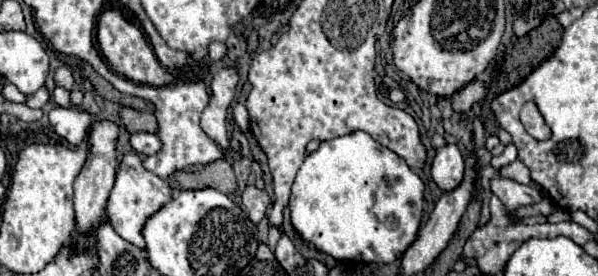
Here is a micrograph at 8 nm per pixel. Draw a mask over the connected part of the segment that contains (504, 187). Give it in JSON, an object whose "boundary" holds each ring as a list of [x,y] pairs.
{"boundary":[[[495,176],[491,180],[491,190],[493,194],[499,196],[499,200],[505,204],[509,214],[513,214],[521,206],[529,206],[541,200],[541,192],[535,186],[531,184],[525,186],[525,184],[519,184],[515,180],[507,180],[501,176]]]}

